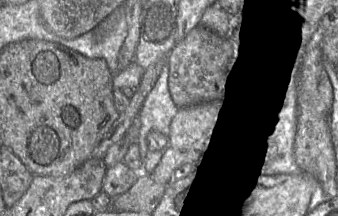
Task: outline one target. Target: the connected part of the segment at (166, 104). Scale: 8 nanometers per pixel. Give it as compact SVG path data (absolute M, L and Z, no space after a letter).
M166 61L138 114L139 133L136 143L139 147L142 164L147 154L146 139L149 132L155 130L168 137L171 121L178 111L168 89L168 74L169 68Z

